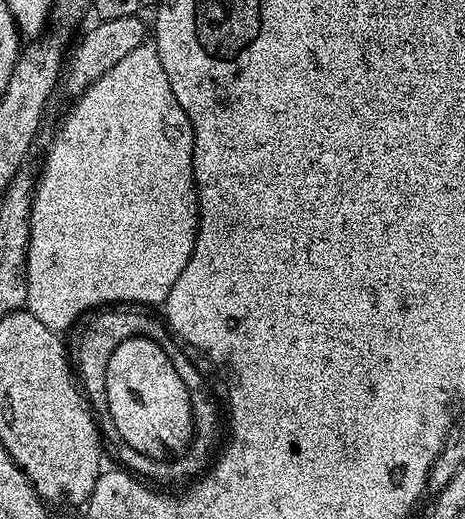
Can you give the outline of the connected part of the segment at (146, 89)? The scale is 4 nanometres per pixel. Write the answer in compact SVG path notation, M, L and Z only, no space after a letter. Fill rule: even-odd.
M151 43L140 44L114 70L106 70L102 78L98 78L90 87L79 93L71 105L68 117L60 124L52 145L48 148L48 157L44 160L44 169L34 184L32 193L32 213L30 214L30 242L28 243L28 302L27 311L32 313L42 326L57 334L69 331L80 317L101 306L148 306L144 304L163 305L170 294L170 286L178 282L178 274L190 262L190 254L196 241L196 224L200 220L200 211L196 205L196 183L192 173L192 155L194 154L194 134L190 126L190 118L186 118L186 110L178 106L178 98L174 98L174 90L170 90L170 78L166 78L166 70L162 70L162 62L158 58L155 47ZM92 96L104 96L104 112L96 116L100 124L92 124L88 120L88 112L80 116L77 104L88 104Z

